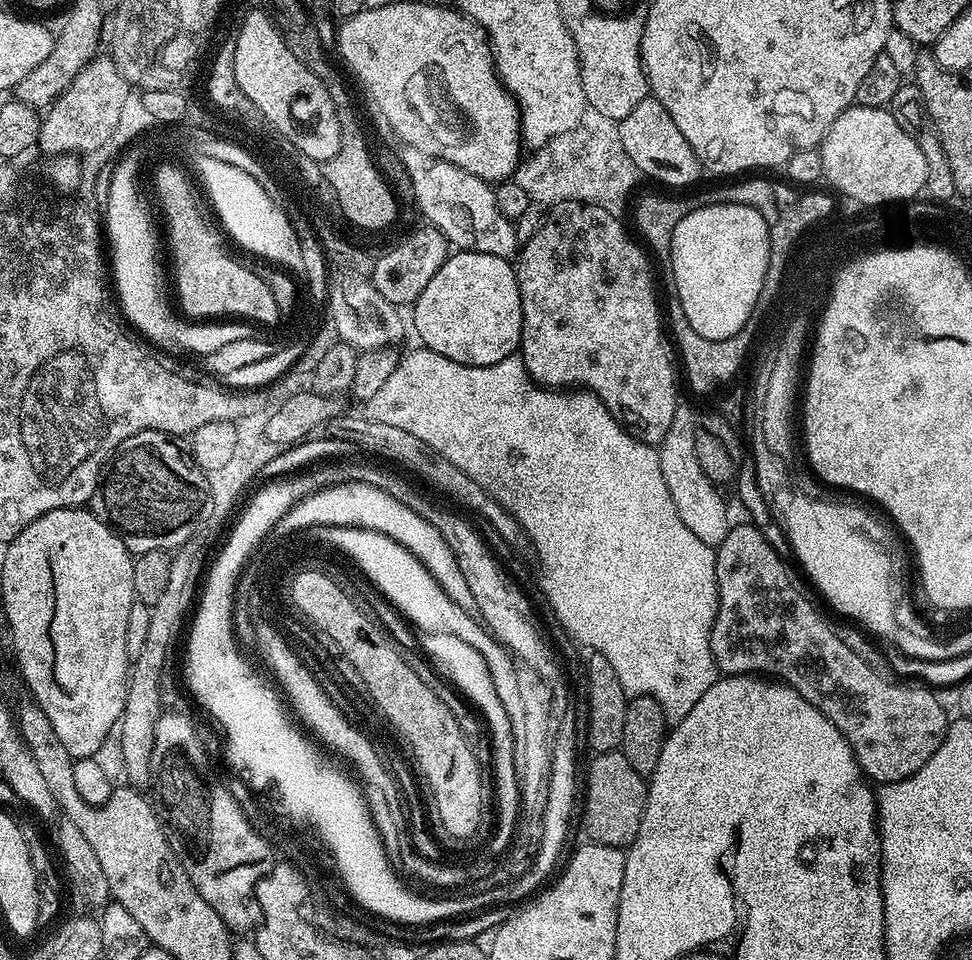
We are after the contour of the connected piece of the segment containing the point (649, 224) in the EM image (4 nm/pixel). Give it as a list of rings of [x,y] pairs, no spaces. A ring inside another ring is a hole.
[[[756,174],[751,178],[740,178],[735,182],[724,182],[721,188],[712,188],[708,193],[700,192],[697,196],[684,196],[688,194],[668,194],[672,196],[644,196],[636,204],[636,228],[640,231],[639,239],[650,249],[651,255],[664,256],[664,258],[672,255],[672,231],[674,226],[678,226],[678,222],[682,222],[682,218],[686,218],[686,214],[690,214],[694,210],[698,210],[707,204],[737,204],[738,206],[750,206],[750,210],[758,210],[758,214],[762,214],[762,218],[769,225],[775,222],[778,217],[777,199],[774,198],[774,190],[772,189],[773,181],[763,180],[763,175]]]

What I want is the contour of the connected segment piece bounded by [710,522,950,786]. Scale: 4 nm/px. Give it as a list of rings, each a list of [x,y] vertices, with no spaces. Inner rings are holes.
[[[733,523],[729,527],[726,538],[722,538],[722,542],[715,545],[714,551],[716,553],[716,585],[718,586],[718,598],[720,601],[718,602],[718,610],[716,611],[714,626],[710,634],[710,650],[712,651],[712,657],[716,659],[717,669],[724,674],[759,674],[764,678],[775,678],[777,681],[787,684],[788,687],[794,689],[798,694],[802,694],[802,698],[806,698],[806,702],[810,702],[810,706],[822,710],[822,714],[826,714],[826,718],[830,718],[830,722],[834,722],[834,726],[838,726],[838,730],[852,748],[852,753],[858,762],[861,773],[869,781],[875,782],[877,785],[883,786],[885,784],[893,784],[899,780],[905,780],[907,776],[914,774],[914,770],[921,768],[930,758],[930,754],[934,754],[934,750],[938,750],[938,746],[948,733],[950,715],[948,716],[947,710],[944,709],[943,702],[936,697],[939,695],[931,687],[919,682],[905,682],[903,679],[893,678],[891,675],[888,675],[889,677],[883,676],[862,653],[855,652],[842,637],[836,636],[835,626],[828,621],[829,613],[827,611],[824,613],[816,605],[817,597],[810,591],[809,585],[799,575],[796,577],[792,573],[791,566],[787,564],[789,561],[775,552],[773,546],[770,546],[770,543],[767,542],[766,538],[763,537],[753,523]]]

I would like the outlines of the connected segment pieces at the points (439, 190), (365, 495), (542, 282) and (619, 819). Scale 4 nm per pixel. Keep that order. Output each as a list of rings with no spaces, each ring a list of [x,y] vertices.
[[[403,145],[400,149],[400,160],[410,176],[414,200],[431,227],[439,229],[449,240],[449,243],[459,251],[481,252],[494,254],[498,258],[511,261],[518,252],[516,225],[506,219],[502,210],[498,210],[498,202],[493,185],[489,181],[478,178],[454,166],[445,160],[436,160],[428,154],[423,154],[417,147]]]
[[[337,482],[334,486],[323,488],[320,492],[315,492],[313,496],[307,496],[294,510],[308,510],[310,522],[304,522],[304,530],[323,530],[325,528],[365,528],[367,532],[377,532],[383,536],[388,536],[388,528],[424,528],[424,546],[410,546],[414,548],[424,548],[424,557],[420,559],[422,566],[446,590],[446,596],[450,602],[456,603],[466,614],[479,617],[478,602],[474,602],[474,593],[470,591],[470,585],[466,582],[466,577],[462,575],[462,570],[458,567],[458,558],[454,558],[454,550],[450,550],[450,545],[446,543],[446,538],[430,526],[410,506],[398,502],[386,490],[378,486],[370,486],[366,482]]]
[[[572,204],[557,209],[556,215],[552,216],[552,220],[548,222],[543,231],[538,230],[538,234],[523,241],[518,252],[520,264],[515,265],[516,279],[520,282],[520,297],[522,298],[522,334],[520,335],[518,352],[524,361],[526,370],[537,384],[553,390],[568,390],[573,386],[579,386],[581,389],[591,392],[607,406],[609,412],[621,424],[634,430],[639,439],[646,444],[656,446],[666,438],[666,430],[670,426],[670,422],[674,422],[674,414],[681,403],[680,388],[676,385],[678,356],[674,351],[673,341],[666,331],[662,304],[660,306],[659,302],[656,301],[656,288],[652,285],[652,272],[648,269],[649,257],[646,255],[645,249],[635,239],[632,241],[630,237],[629,229],[621,231],[617,227],[616,221],[612,220],[611,216],[605,215],[605,212],[597,211],[596,208],[585,208]]]
[[[623,751],[602,752],[591,757],[588,764],[588,785],[583,785],[584,832],[593,844],[605,844],[621,850],[627,849],[638,838],[646,810],[648,785],[645,777],[630,766]]]

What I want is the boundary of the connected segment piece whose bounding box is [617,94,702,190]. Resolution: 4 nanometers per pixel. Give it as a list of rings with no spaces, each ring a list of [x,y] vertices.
[[[649,94],[645,100],[638,102],[638,106],[634,106],[626,118],[619,120],[617,128],[623,147],[641,177],[649,176],[660,184],[669,184],[672,190],[684,190],[687,184],[694,183],[702,173],[701,162],[690,142],[682,138],[682,130],[678,130],[666,106],[662,106],[662,102],[658,102],[655,96]]]

